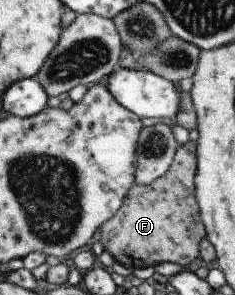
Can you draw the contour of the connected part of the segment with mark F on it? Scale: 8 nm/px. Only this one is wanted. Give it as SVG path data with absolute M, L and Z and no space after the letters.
M190 140L178 145L176 153L173 155L173 162L170 163L170 167L164 175L145 186L132 184L116 213L99 227L99 241L103 245L103 249L112 254L114 261L132 269L154 266L157 263L164 263L164 261L184 267L198 256L198 243L205 237L205 233L195 200L193 179L196 164L195 141Z

